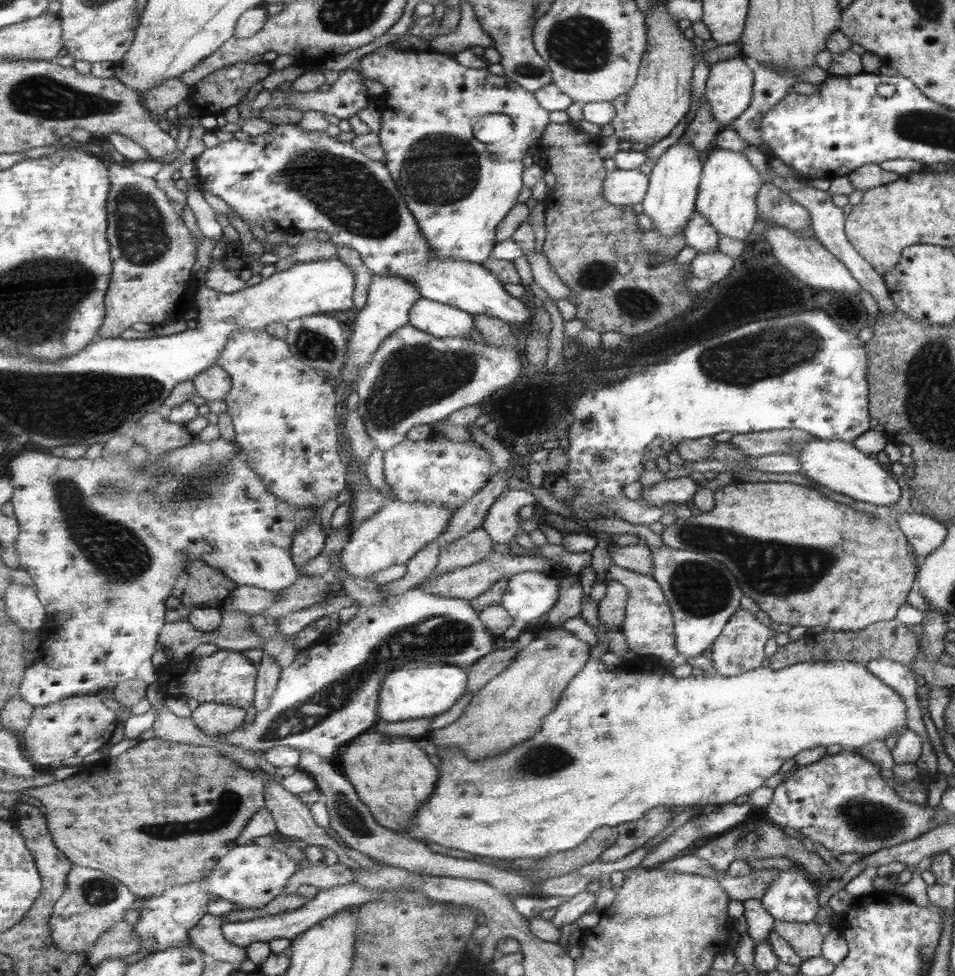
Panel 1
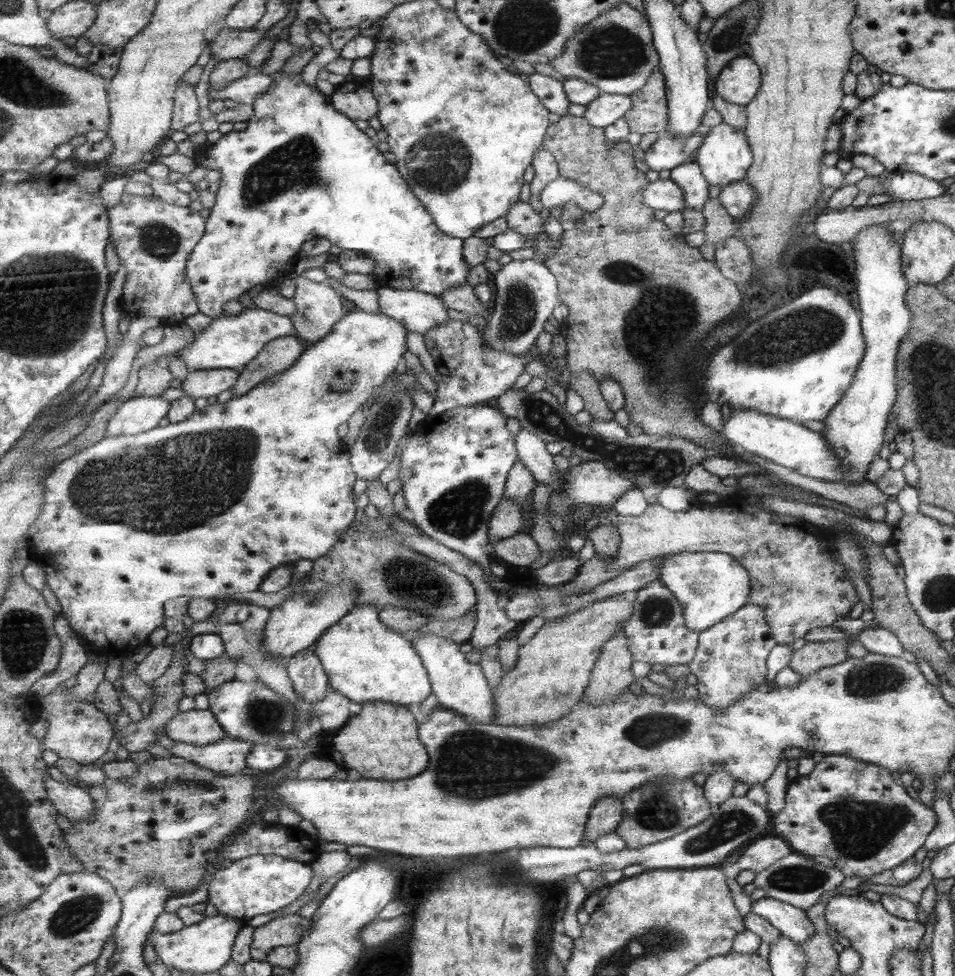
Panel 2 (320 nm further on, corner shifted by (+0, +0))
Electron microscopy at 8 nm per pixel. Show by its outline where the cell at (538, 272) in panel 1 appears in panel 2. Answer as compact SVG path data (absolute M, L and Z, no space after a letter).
M519 199L509 207L505 217L508 219L511 229L528 236L526 246L534 248L536 238L543 230L542 216L535 210L535 207L530 202L523 202Z

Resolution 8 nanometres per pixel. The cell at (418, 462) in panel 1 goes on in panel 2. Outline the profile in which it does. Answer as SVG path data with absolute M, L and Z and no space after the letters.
M496 405L459 406L436 420L424 420L403 451L399 475L407 507L414 513L413 524L422 534L464 554L491 574L494 556L489 536L490 523L497 505L505 497L509 474L519 460L516 436L507 428L507 417Z

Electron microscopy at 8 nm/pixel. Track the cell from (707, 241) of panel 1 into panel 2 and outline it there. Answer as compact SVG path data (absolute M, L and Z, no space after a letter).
M694 160L674 168L667 176L673 179L686 194L686 209L703 210L708 182L703 167Z

